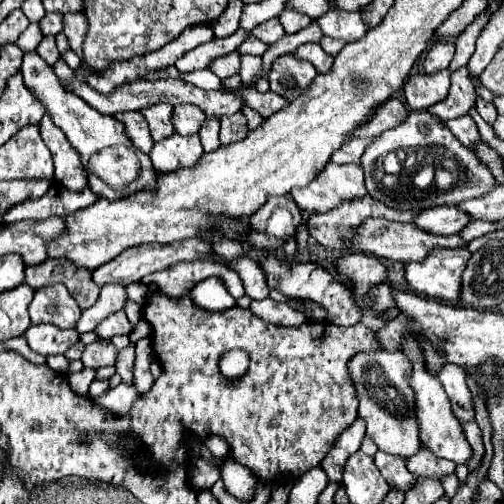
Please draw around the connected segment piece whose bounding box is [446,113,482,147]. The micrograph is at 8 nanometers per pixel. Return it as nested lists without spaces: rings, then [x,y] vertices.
[[[466,113],[466,115],[460,115],[458,119],[452,119],[446,123],[448,129],[454,133],[454,137],[464,145],[464,147],[472,147],[474,143],[482,141],[480,135],[478,135],[478,129],[476,129],[476,123],[472,121],[472,117]]]

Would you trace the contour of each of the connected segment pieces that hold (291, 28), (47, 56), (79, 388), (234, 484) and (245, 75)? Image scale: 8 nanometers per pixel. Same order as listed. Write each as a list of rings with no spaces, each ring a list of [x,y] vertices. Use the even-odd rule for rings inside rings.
[[[286,7],[286,9],[278,15],[278,19],[280,19],[282,27],[286,29],[286,33],[296,33],[296,31],[304,29],[304,27],[312,21],[308,15],[304,15],[304,13],[300,13],[300,11],[294,11],[294,9],[290,9],[290,7]]]
[[[50,35],[44,37],[44,39],[38,43],[36,53],[38,53],[40,59],[44,59],[46,63],[54,63],[54,59],[60,57],[60,53],[58,53],[58,49],[56,49],[56,45],[54,45],[54,37],[50,37]]]
[[[84,369],[80,373],[68,375],[68,383],[70,383],[72,391],[78,393],[78,395],[84,395],[84,397],[88,397],[88,389],[90,389],[92,381],[94,381],[94,371],[92,369]]]
[[[226,459],[222,465],[222,481],[236,499],[248,502],[254,497],[258,479],[248,467],[242,467],[240,463]]]
[[[244,55],[242,57],[242,69],[240,69],[240,79],[242,85],[250,85],[252,79],[256,75],[262,73],[262,59],[260,57],[252,57],[252,55]]]

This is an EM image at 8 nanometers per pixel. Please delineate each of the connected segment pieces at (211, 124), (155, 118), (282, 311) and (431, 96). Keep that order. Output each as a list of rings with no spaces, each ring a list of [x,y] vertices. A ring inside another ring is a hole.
[[[208,119],[200,128],[199,137],[202,143],[204,152],[212,152],[220,146],[219,141],[220,123]]]
[[[158,103],[158,105],[152,105],[152,107],[142,109],[140,113],[146,117],[146,121],[148,121],[148,125],[150,125],[152,139],[154,139],[156,143],[176,133],[174,123],[172,123],[172,107],[170,107],[170,105]]]
[[[264,299],[264,301],[252,301],[250,311],[258,315],[262,321],[272,323],[276,327],[300,327],[306,319],[302,313],[290,309],[286,303],[278,303],[274,299]]]
[[[450,69],[430,73],[430,75],[412,75],[404,85],[406,107],[418,111],[446,99],[450,75],[452,75]]]

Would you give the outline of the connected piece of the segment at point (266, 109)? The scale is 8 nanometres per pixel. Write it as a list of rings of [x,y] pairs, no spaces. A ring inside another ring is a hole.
[[[248,87],[248,89],[238,89],[238,91],[232,91],[236,97],[244,99],[244,105],[252,107],[254,111],[258,111],[264,119],[278,113],[282,107],[286,107],[288,103],[280,97],[280,95],[274,95],[272,91],[268,93],[258,93],[254,87]]]

